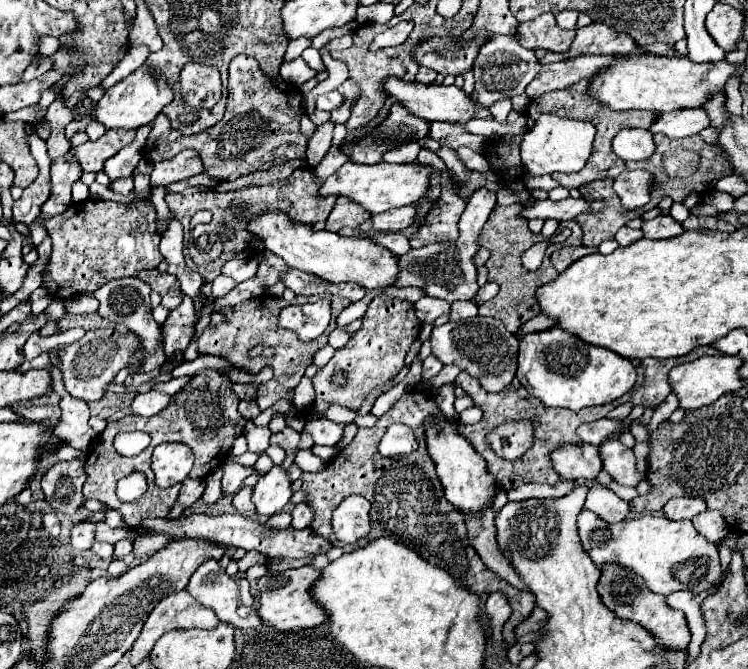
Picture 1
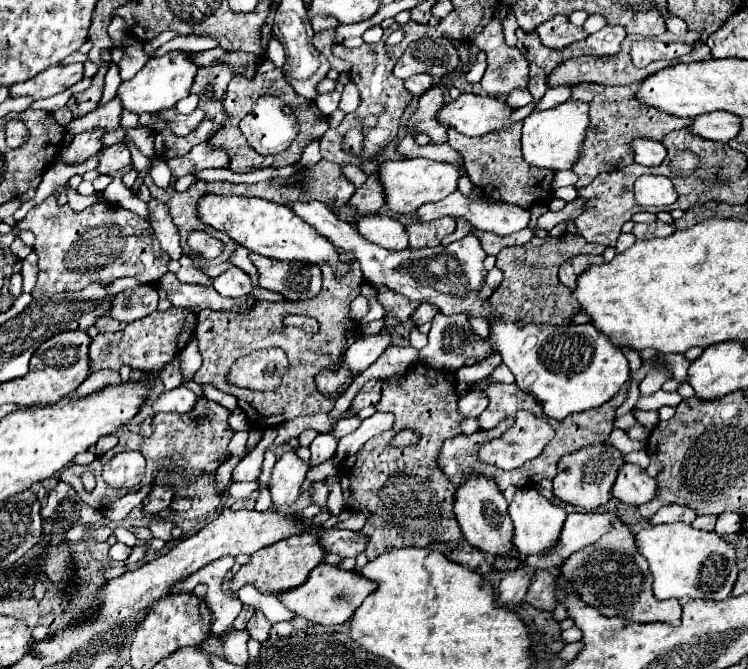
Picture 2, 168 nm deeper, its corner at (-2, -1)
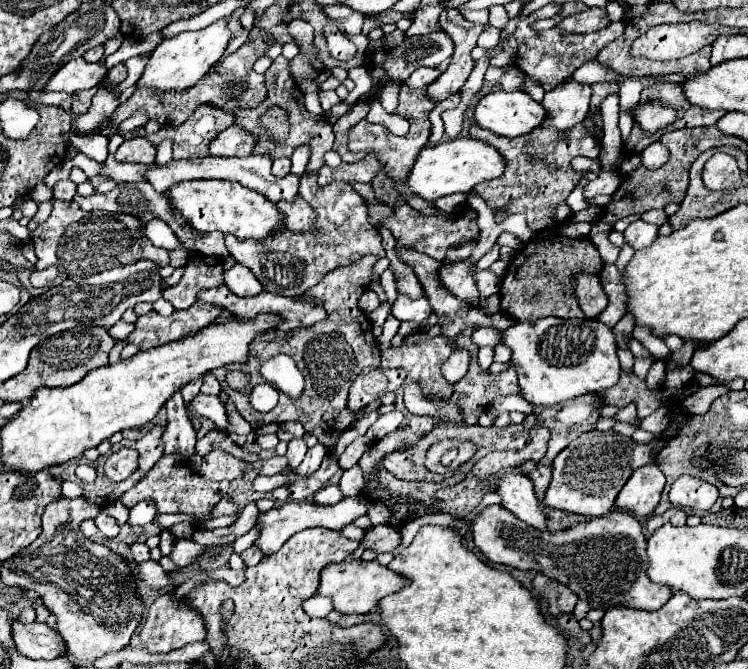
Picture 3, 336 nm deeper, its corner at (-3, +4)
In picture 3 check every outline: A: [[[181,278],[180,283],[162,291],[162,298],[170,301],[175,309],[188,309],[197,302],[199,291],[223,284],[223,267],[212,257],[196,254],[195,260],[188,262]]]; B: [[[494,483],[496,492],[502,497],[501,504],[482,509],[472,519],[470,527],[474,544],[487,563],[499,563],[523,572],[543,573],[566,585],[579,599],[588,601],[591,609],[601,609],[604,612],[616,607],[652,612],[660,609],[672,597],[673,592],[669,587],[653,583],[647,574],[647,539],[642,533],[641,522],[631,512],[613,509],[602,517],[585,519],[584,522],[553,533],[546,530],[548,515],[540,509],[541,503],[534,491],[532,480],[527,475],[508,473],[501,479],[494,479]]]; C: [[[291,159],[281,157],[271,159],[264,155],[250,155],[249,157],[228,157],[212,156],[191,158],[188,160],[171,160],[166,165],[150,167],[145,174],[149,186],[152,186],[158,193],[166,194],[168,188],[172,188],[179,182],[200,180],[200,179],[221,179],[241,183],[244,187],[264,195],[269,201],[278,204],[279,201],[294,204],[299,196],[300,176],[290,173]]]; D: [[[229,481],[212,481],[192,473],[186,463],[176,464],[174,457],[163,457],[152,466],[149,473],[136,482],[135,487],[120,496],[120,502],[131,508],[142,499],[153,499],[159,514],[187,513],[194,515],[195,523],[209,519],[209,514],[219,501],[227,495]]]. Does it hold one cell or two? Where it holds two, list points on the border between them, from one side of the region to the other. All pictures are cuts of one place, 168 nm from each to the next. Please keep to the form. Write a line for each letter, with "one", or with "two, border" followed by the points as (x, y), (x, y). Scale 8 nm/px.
A: one
B: two, border (501, 503), (519, 520), (534, 528), (545, 530)
C: two, border (273, 159), (269, 168), (273, 174), (284, 176), (290, 173)
D: one

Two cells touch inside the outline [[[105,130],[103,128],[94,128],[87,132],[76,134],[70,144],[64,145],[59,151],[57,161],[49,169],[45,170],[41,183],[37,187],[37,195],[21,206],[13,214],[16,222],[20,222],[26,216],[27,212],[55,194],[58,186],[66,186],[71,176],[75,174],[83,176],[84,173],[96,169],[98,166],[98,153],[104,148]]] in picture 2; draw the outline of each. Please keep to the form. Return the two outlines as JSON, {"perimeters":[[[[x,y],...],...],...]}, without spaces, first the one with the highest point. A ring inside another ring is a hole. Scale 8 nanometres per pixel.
{"perimeters":[[[[94,128],[87,132],[81,132],[76,134],[73,141],[70,144],[64,145],[62,150],[59,151],[57,157],[58,161],[66,164],[83,163],[88,158],[100,153],[104,148],[105,130],[103,128]]],[[[98,154],[83,161],[83,163],[66,164],[61,161],[55,161],[54,164],[49,166],[49,169],[45,170],[41,183],[37,187],[37,195],[27,202],[21,204],[21,206],[13,214],[16,222],[20,222],[26,216],[27,212],[40,204],[49,197],[51,194],[55,194],[55,190],[58,186],[66,186],[71,176],[75,174],[83,176],[84,173],[90,172],[90,170],[96,169],[98,166]]]]}

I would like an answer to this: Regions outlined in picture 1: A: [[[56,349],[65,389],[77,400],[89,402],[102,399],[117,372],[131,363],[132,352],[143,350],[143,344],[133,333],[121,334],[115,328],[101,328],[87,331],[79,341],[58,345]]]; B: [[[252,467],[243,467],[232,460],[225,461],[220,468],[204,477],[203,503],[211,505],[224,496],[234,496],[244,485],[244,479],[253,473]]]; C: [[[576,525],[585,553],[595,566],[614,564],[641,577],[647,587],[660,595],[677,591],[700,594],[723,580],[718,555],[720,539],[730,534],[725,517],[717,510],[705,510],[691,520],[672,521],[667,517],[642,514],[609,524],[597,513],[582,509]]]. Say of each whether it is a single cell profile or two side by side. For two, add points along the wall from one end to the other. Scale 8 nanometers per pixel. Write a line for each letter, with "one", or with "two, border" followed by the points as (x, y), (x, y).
A: one
B: two, border (220, 467), (220, 490), (223, 496)
C: two, border (691, 520), (694, 528), (701, 535), (704, 535), (711, 542), (718, 544)

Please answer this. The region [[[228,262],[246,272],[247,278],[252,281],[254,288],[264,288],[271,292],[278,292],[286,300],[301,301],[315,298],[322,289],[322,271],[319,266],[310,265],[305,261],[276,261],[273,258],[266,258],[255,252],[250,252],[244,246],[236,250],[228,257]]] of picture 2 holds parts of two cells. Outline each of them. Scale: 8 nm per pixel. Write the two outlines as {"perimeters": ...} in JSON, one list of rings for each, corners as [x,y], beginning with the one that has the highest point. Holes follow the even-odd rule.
{"perimeters":[[[[239,245],[239,247],[236,248],[232,254],[230,254],[230,257],[228,257],[228,262],[230,262],[232,266],[235,266],[240,270],[243,270],[243,272],[246,272],[247,278],[252,281],[254,288],[258,288],[258,272],[253,265],[253,262],[251,262],[250,251],[247,250],[247,248]]],[[[250,252],[250,259],[258,272],[258,287],[278,292],[286,300],[315,298],[322,289],[322,271],[319,266],[305,261],[276,261],[255,252]]]]}

